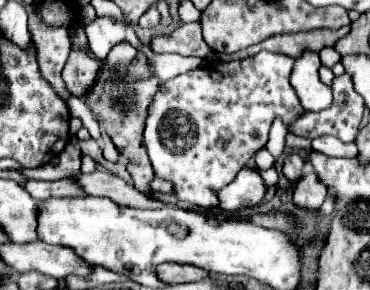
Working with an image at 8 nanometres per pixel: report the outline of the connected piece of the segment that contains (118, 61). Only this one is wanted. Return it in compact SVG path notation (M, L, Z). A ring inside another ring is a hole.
M119 43L109 51L107 65L115 67L117 71L125 71L125 65L131 63L135 55L137 55L137 49L131 43Z

